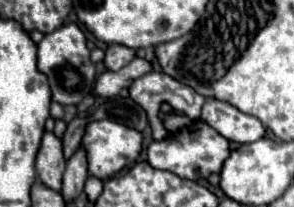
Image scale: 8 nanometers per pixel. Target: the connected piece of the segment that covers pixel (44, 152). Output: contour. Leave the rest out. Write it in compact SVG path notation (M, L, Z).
M53 132L43 134L35 168L43 184L47 184L53 190L61 190L61 176L65 170L65 160L63 160L63 150L61 150L61 140Z

